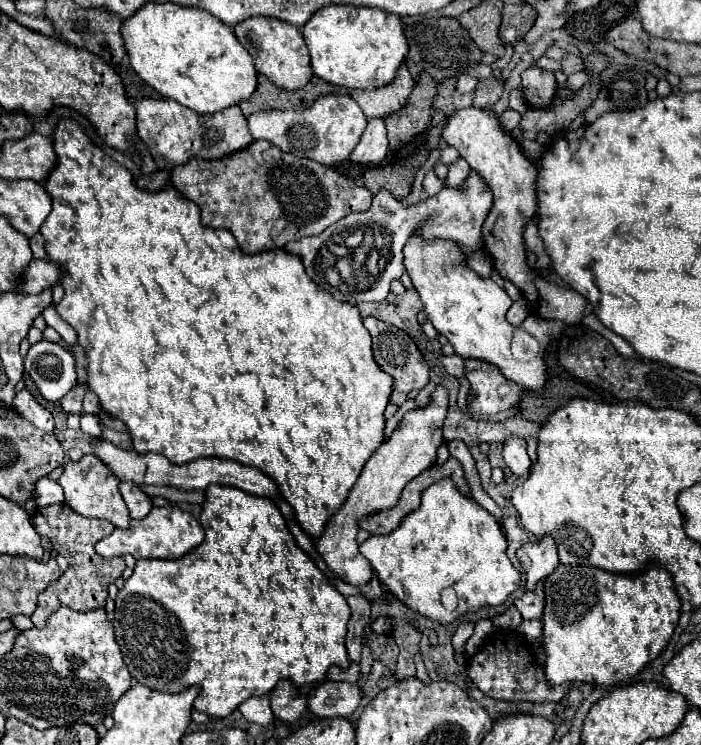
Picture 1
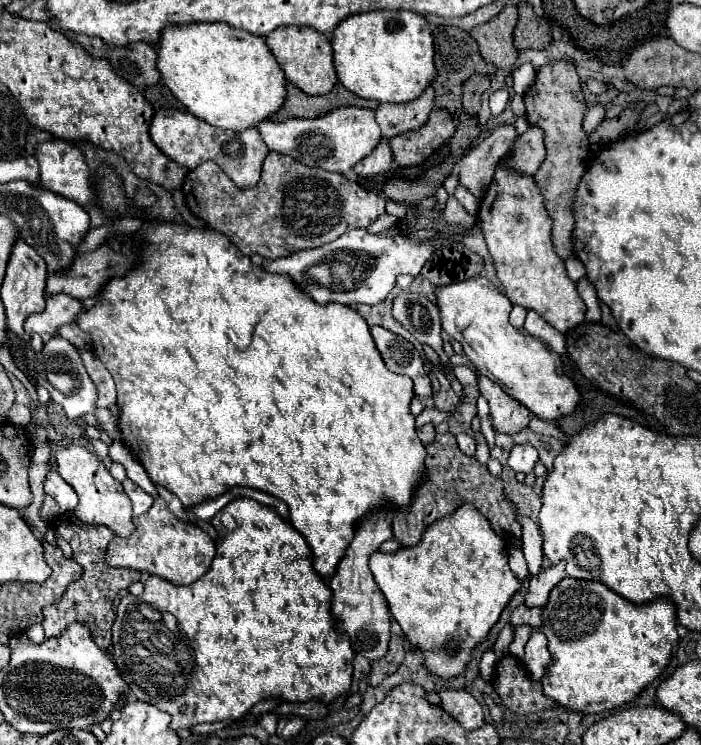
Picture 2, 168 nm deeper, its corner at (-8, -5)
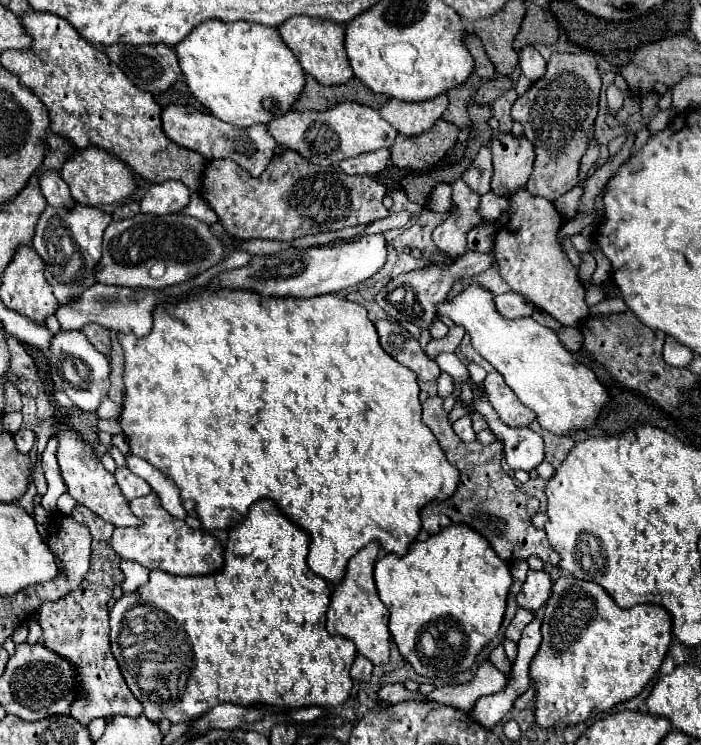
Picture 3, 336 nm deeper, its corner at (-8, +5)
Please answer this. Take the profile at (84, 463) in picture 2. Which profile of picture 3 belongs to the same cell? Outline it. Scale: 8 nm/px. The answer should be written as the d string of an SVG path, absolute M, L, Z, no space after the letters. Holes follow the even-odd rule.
M64 429L56 437L58 437L58 451L56 451L58 465L62 471L64 483L68 487L68 493L76 499L76 503L88 507L90 511L94 511L96 515L100 515L104 521L112 523L114 527L138 527L140 519L130 511L128 501L122 495L114 475L104 469L94 449L88 443L84 443L84 439L80 439L76 431L72 429Z

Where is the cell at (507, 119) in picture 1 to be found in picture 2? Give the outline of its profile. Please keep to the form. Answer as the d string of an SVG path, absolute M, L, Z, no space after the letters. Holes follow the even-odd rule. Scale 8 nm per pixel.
M502 125L494 129L488 139L480 141L474 149L470 149L458 163L460 185L472 189L474 197L484 199L498 161L508 153L516 137L518 135L514 125Z

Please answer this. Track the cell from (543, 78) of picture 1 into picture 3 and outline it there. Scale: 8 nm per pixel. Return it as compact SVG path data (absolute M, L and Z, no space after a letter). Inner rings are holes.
M554 51L548 59L546 73L512 105L514 121L524 125L524 135L534 143L534 171L526 183L530 195L556 201L578 185L578 165L586 151L588 139L594 135L594 119L598 113L600 75L592 51L560 53Z

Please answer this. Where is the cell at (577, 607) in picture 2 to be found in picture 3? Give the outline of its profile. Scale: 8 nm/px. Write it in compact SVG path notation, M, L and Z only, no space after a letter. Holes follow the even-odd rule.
M562 575L554 583L552 595L544 605L542 645L530 665L530 677L536 687L536 723L542 727L556 727L562 723L576 725L592 715L610 711L616 703L632 699L658 673L670 641L672 617L664 607L648 603L620 609L598 583Z

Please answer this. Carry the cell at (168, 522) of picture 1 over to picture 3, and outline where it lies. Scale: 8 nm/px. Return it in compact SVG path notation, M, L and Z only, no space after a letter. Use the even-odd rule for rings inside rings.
M152 491L130 503L130 509L136 517L142 519L140 527L114 529L112 549L120 559L138 561L146 569L160 569L170 575L210 575L222 569L224 553L222 545L206 529L195 531L186 525L186 521L172 517L160 503L160 497Z

